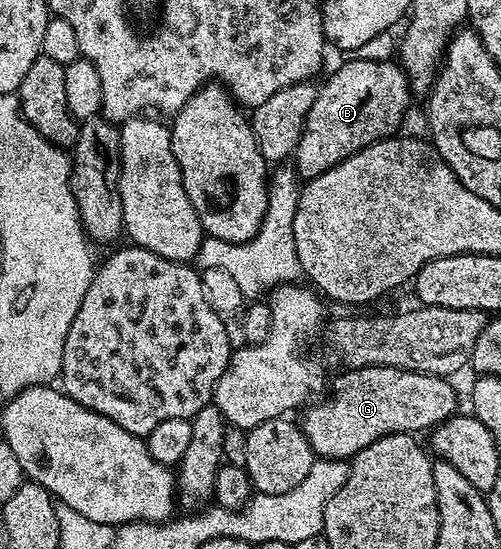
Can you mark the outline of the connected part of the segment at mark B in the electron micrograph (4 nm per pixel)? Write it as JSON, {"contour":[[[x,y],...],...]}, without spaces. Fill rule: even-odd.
{"contour":[[[353,57],[351,61],[342,63],[324,83],[319,83],[314,104],[310,104],[310,112],[306,116],[304,131],[294,155],[294,169],[301,179],[322,176],[322,172],[344,162],[351,154],[365,150],[381,138],[393,137],[399,131],[396,129],[404,122],[404,113],[408,110],[410,83],[403,68],[392,60],[383,62]]]}

